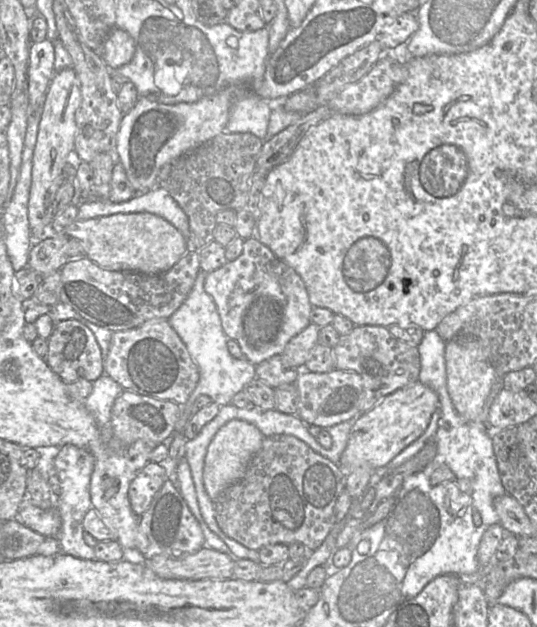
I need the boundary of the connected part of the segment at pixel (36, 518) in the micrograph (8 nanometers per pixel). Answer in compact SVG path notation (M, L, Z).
M25 498L20 505L18 519L29 529L47 537L55 537L62 521L56 507L41 509Z

